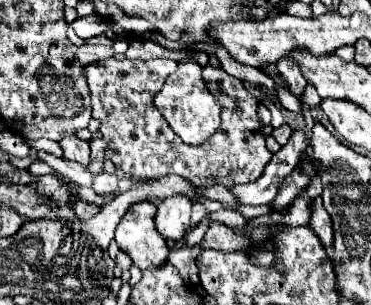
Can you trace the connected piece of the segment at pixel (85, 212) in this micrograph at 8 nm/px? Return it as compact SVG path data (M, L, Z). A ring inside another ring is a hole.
M82 199L70 201L70 205L72 205L74 213L76 213L80 219L90 219L90 217L94 217L96 213L100 213L100 207L98 207L98 205L86 203L86 201L82 201Z

